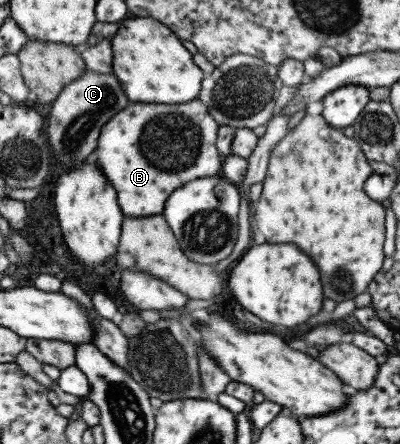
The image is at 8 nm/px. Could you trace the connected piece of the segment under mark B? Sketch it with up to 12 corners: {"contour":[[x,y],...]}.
{"contour":[[199,100],[130,104],[91,159],[124,216],[220,173]]}

